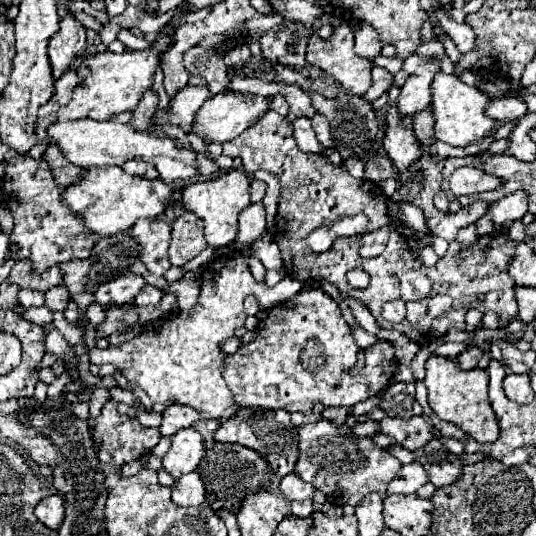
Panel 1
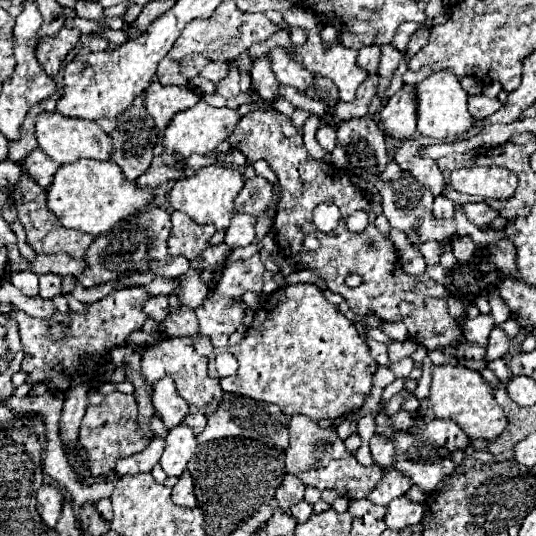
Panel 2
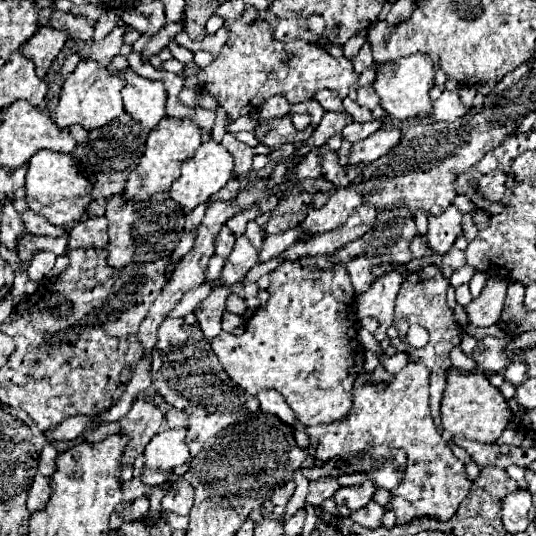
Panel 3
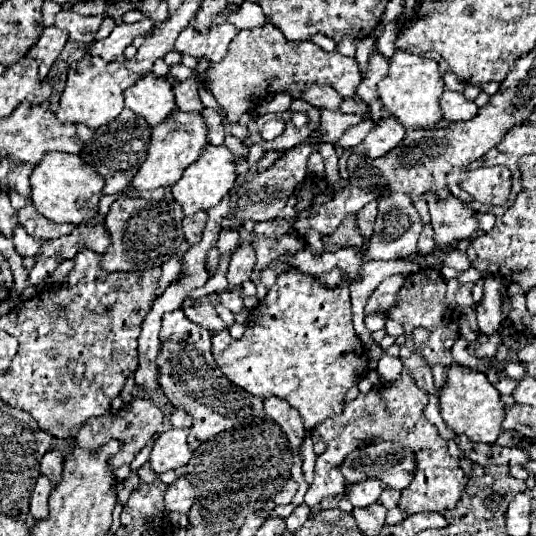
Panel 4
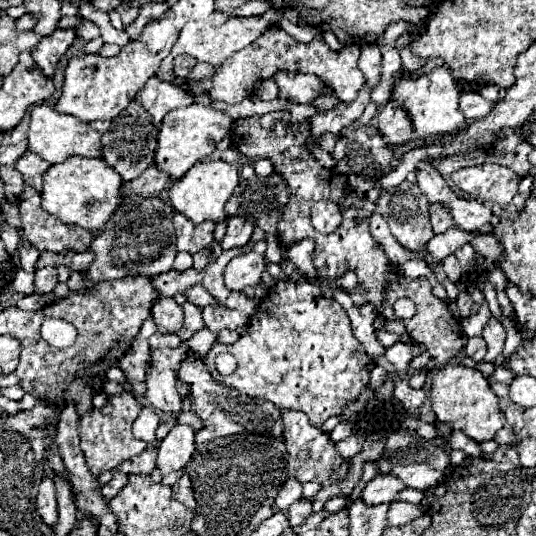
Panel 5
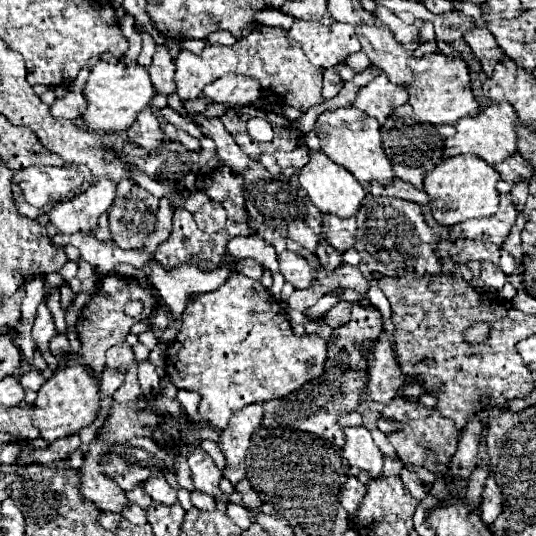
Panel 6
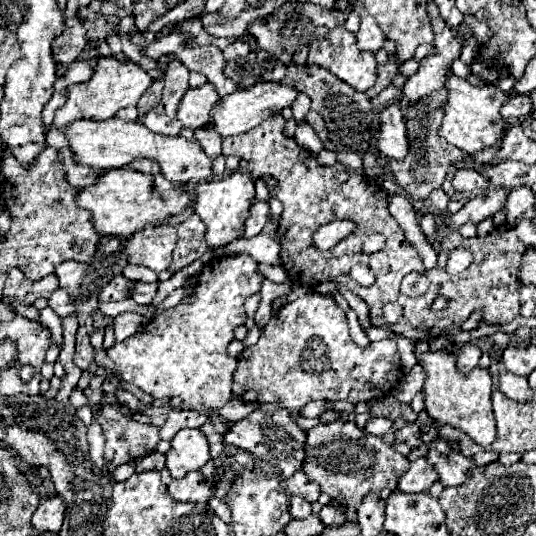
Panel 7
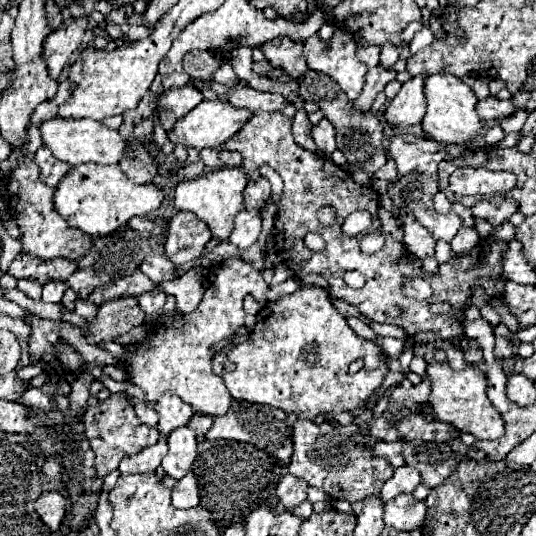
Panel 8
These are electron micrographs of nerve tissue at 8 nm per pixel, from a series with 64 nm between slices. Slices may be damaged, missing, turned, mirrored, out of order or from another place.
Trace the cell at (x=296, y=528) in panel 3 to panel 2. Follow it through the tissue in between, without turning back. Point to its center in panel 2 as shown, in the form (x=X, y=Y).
(x=302, y=512)

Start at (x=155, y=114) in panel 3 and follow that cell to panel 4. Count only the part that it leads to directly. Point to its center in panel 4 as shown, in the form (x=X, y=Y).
(x=152, y=98)

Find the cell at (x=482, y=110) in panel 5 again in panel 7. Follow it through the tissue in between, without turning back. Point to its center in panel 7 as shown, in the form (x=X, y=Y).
(x=517, y=108)

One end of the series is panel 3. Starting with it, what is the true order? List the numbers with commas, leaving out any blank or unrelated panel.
3, 4, 6, 5, 2, 8, 1, 7

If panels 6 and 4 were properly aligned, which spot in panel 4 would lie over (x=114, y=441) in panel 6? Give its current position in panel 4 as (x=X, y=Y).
(x=421, y=441)

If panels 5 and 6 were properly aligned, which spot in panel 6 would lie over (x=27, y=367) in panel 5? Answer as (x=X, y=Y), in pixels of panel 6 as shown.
(x=508, y=367)

